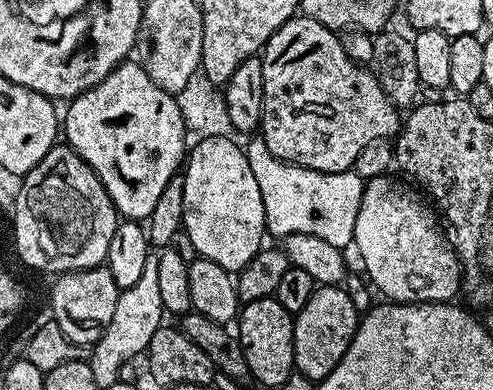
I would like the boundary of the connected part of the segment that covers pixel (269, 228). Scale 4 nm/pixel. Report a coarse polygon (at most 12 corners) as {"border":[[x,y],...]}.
{"border":[[245,144],[270,235],[355,239],[364,177]]}

